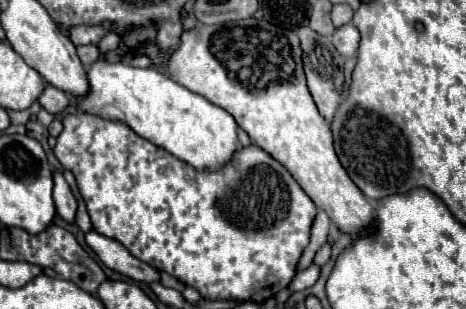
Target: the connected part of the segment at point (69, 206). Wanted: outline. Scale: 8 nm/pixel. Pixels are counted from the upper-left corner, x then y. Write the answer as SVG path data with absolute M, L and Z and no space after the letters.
M53 172L53 200L55 200L55 208L57 208L57 214L67 220L67 222L73 222L75 220L75 212L77 212L77 200L69 188L69 184L65 182L63 174L61 172Z

